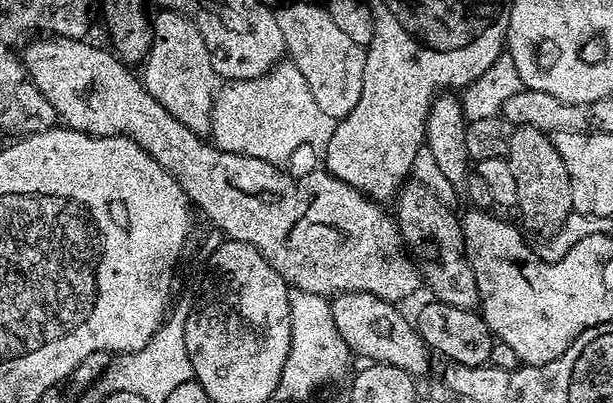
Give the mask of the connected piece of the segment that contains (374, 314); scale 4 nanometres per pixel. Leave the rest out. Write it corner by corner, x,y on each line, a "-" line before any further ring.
341,291
331,296
330,302
334,325
338,333
342,333
342,341
346,341
346,345
355,354
357,351
364,361
398,365
398,369
406,369
406,373
415,376
427,369
430,358
428,346
416,332
413,320
409,316
407,319
397,304
365,291

